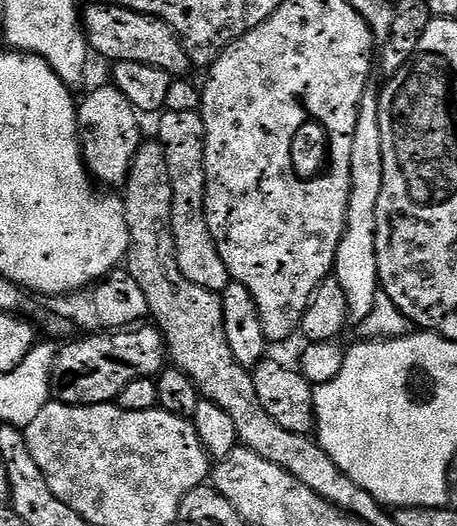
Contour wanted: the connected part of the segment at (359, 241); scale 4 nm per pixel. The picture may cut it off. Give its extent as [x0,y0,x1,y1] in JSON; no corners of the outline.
[333,85,382,325]

